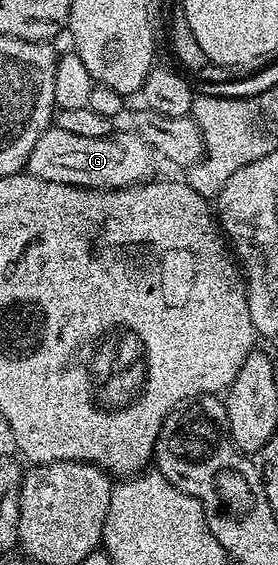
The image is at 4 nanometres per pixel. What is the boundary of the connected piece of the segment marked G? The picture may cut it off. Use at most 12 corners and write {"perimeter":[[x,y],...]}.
{"perimeter":[[51,127],[26,160],[34,177],[81,189],[153,178],[139,133],[88,139]]}

